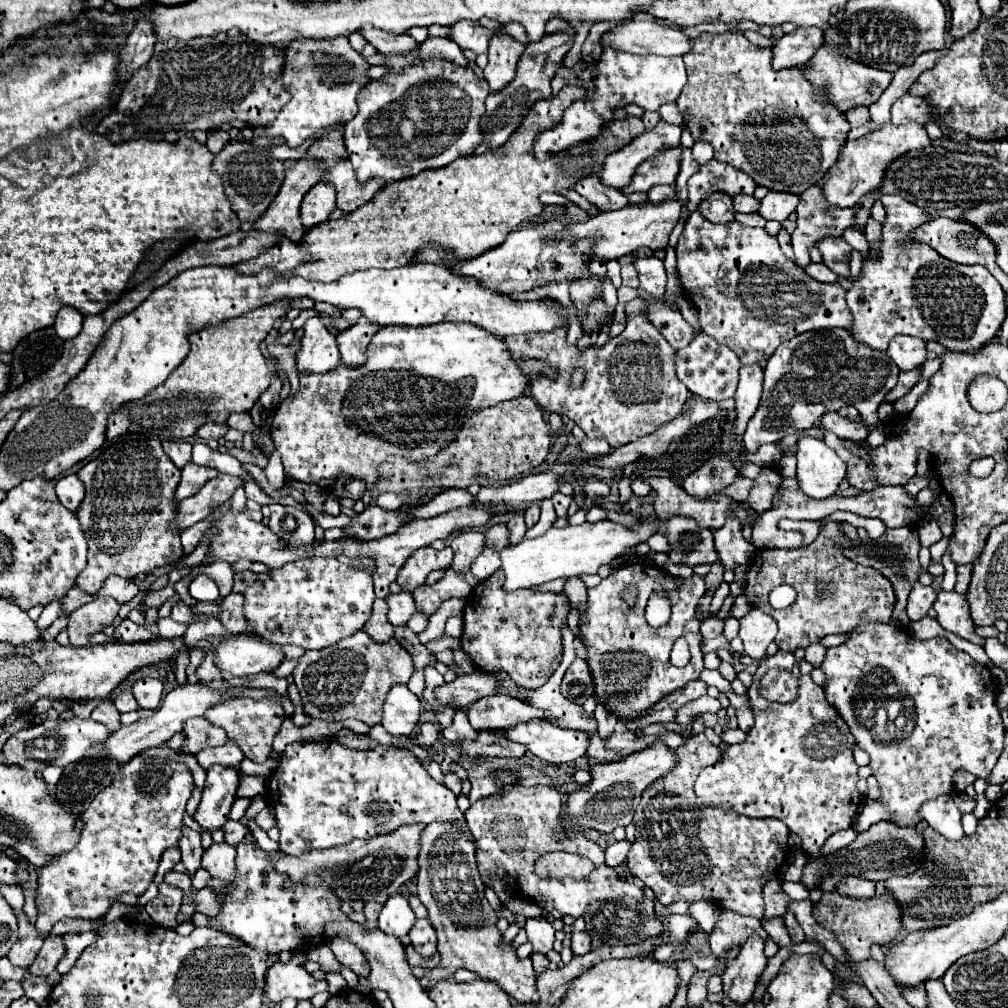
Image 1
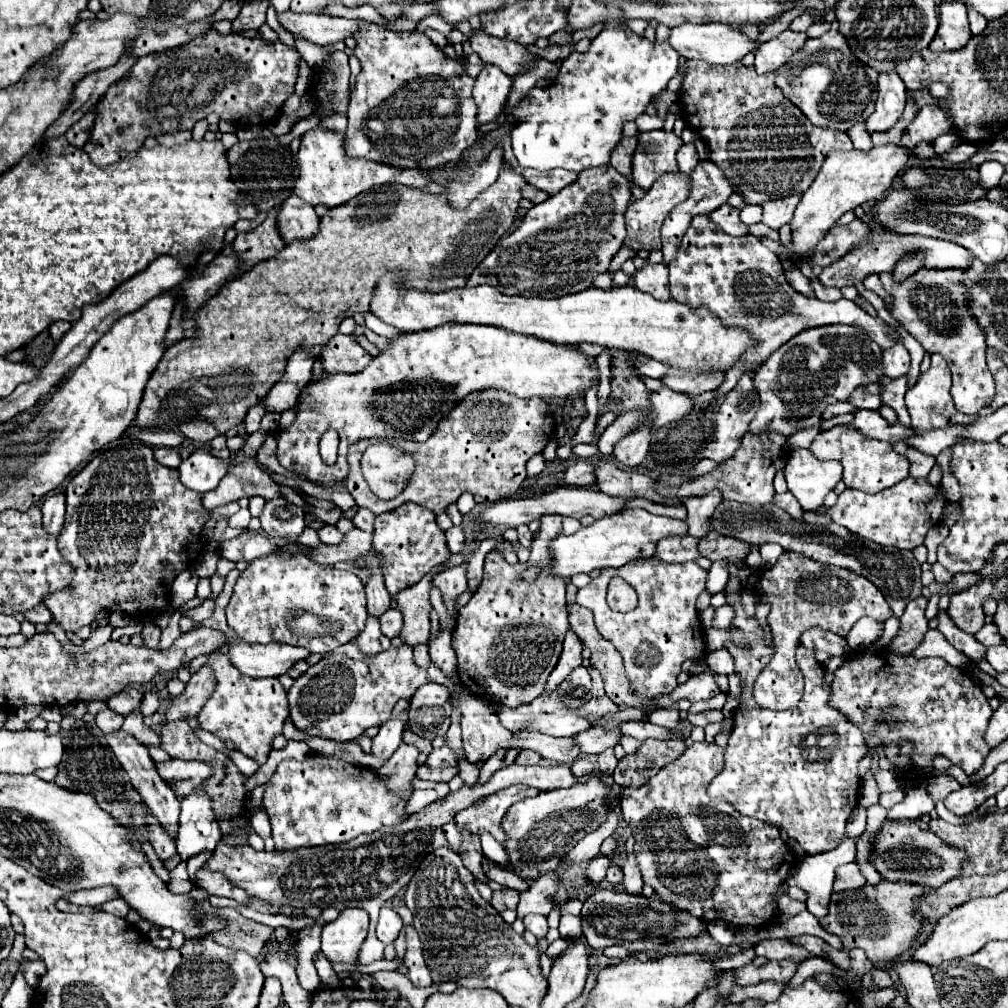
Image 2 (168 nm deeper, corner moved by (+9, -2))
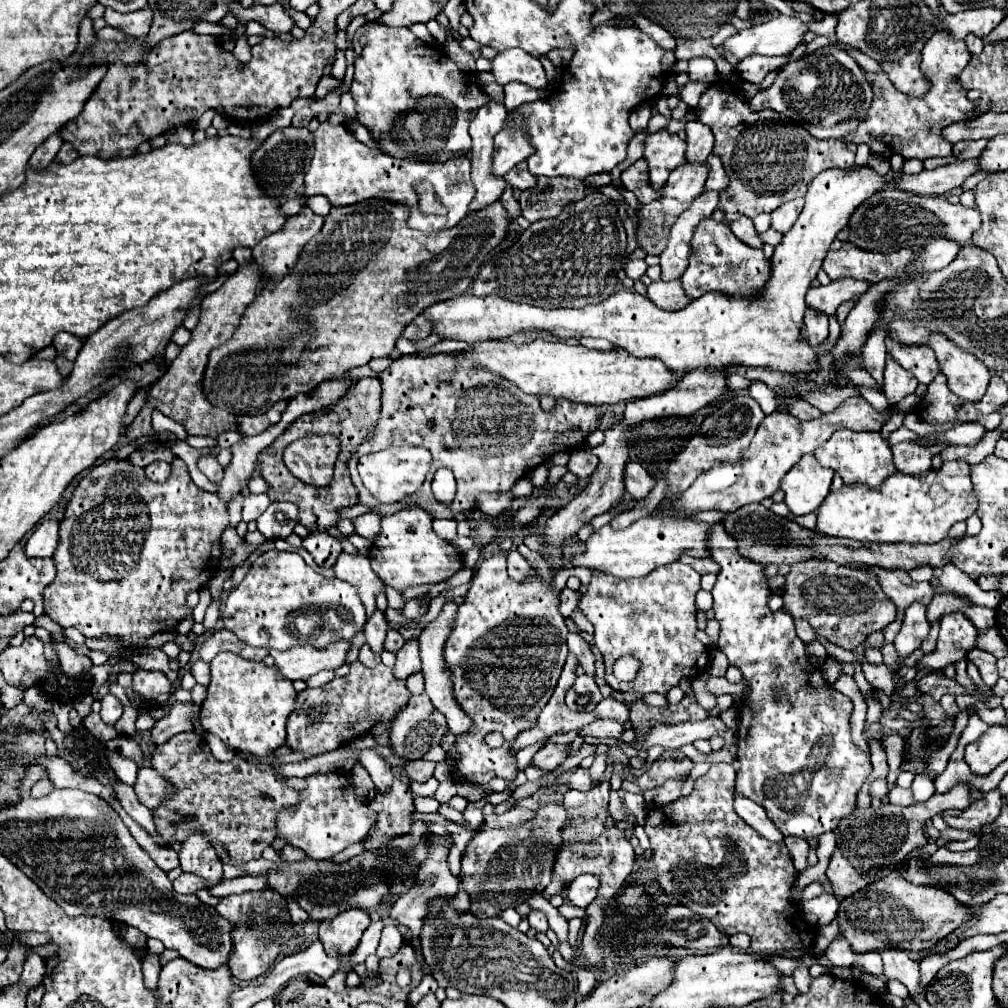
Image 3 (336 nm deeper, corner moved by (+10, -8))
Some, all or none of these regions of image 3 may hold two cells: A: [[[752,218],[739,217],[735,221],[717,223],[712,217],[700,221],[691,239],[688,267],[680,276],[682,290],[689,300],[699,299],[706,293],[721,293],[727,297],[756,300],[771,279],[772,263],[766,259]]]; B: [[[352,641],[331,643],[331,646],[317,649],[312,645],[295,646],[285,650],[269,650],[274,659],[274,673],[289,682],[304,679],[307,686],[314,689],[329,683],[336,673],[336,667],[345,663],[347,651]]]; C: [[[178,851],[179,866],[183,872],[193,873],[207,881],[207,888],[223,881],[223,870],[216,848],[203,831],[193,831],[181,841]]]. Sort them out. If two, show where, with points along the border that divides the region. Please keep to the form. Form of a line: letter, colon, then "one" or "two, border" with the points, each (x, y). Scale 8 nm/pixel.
A: two, border (727, 222), (727, 226), (741, 240), (750, 246), (760, 248)
B: two, border (333, 670), (331, 668), (324, 668), (305, 680)
C: one

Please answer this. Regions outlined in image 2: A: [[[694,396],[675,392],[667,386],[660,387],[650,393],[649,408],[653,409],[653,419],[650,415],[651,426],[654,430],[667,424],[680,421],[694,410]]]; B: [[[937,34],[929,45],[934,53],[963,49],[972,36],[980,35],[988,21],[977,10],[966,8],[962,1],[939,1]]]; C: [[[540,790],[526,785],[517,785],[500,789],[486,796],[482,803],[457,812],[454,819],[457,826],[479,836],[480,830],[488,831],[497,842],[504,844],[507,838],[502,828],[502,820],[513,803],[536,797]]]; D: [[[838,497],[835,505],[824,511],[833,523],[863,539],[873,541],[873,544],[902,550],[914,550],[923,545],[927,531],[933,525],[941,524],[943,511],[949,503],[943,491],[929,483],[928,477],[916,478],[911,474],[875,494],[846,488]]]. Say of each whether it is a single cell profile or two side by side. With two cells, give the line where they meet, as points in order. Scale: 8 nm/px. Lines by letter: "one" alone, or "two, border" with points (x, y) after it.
A: one
B: two, border (968, 8), (967, 19), (972, 35)
C: one
D: one

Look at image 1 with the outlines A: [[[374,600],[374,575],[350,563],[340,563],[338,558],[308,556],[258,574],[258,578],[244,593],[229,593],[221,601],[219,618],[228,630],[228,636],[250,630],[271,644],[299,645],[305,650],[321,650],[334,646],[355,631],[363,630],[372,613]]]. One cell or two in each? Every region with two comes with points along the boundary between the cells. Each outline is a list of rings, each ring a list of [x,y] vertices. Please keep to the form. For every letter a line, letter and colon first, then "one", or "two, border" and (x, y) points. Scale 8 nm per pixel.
A: two, border (243, 593), (244, 616), (249, 629)

